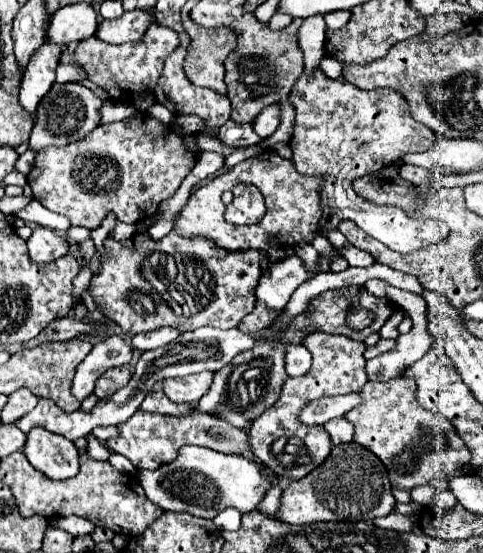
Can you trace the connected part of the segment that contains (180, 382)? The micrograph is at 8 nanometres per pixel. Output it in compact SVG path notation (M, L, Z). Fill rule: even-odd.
M203 371L197 375L165 379L163 391L175 403L195 405L207 393L207 389L211 387L211 381L213 381L213 371Z

